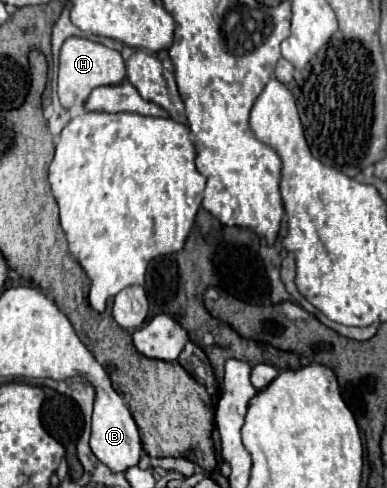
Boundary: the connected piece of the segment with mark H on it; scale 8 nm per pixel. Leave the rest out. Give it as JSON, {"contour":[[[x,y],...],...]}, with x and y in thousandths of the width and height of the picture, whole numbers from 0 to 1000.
{"contour":[[[178,76],[158,96],[152,125],[152,203],[168,223],[183,223],[189,215],[214,215],[245,178],[313,174],[323,166],[323,125],[307,105],[230,80]]]}

